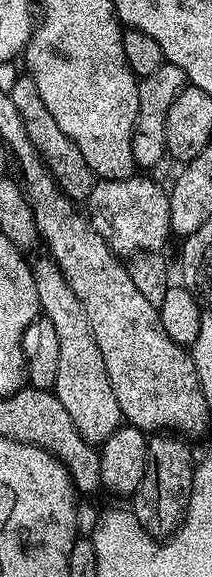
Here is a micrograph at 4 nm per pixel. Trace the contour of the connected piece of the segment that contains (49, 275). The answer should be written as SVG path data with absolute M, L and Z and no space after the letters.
M45 258L37 264L33 263L31 269L40 299L40 311L46 318L50 318L50 322L54 322L54 330L58 330L58 378L55 394L62 406L66 406L66 414L70 414L78 434L82 434L88 444L99 446L106 438L110 438L110 434L122 427L118 398L106 374L102 350L98 350L98 342L94 342L94 334L90 330L90 322L86 318L86 310L82 310L78 294L70 290L70 282L66 282L55 260Z

